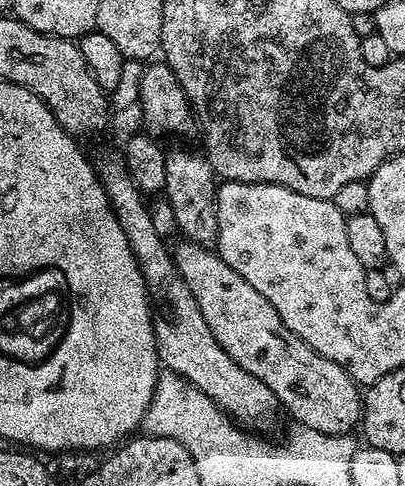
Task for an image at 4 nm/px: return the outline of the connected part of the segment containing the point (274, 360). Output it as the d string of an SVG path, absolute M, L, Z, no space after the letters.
M186 240L180 243L173 250L175 267L193 300L197 300L197 308L201 308L201 316L205 316L205 324L209 324L209 332L213 332L219 347L249 376L265 384L276 403L282 409L284 406L304 431L350 435L361 422L361 390L354 380L288 334L272 306L245 284L218 253Z

